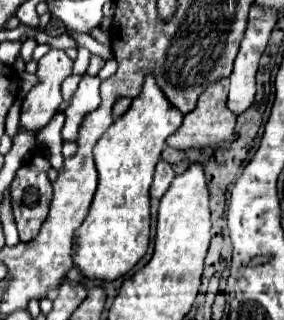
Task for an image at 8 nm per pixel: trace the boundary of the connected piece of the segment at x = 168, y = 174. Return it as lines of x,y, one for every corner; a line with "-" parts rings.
160,160
158,166
156,166
156,172
154,172
154,182
152,182
152,188
150,188
150,198
154,202
158,202
162,198
162,194
168,190
170,182
174,180
174,170
172,166
166,162
166,160

